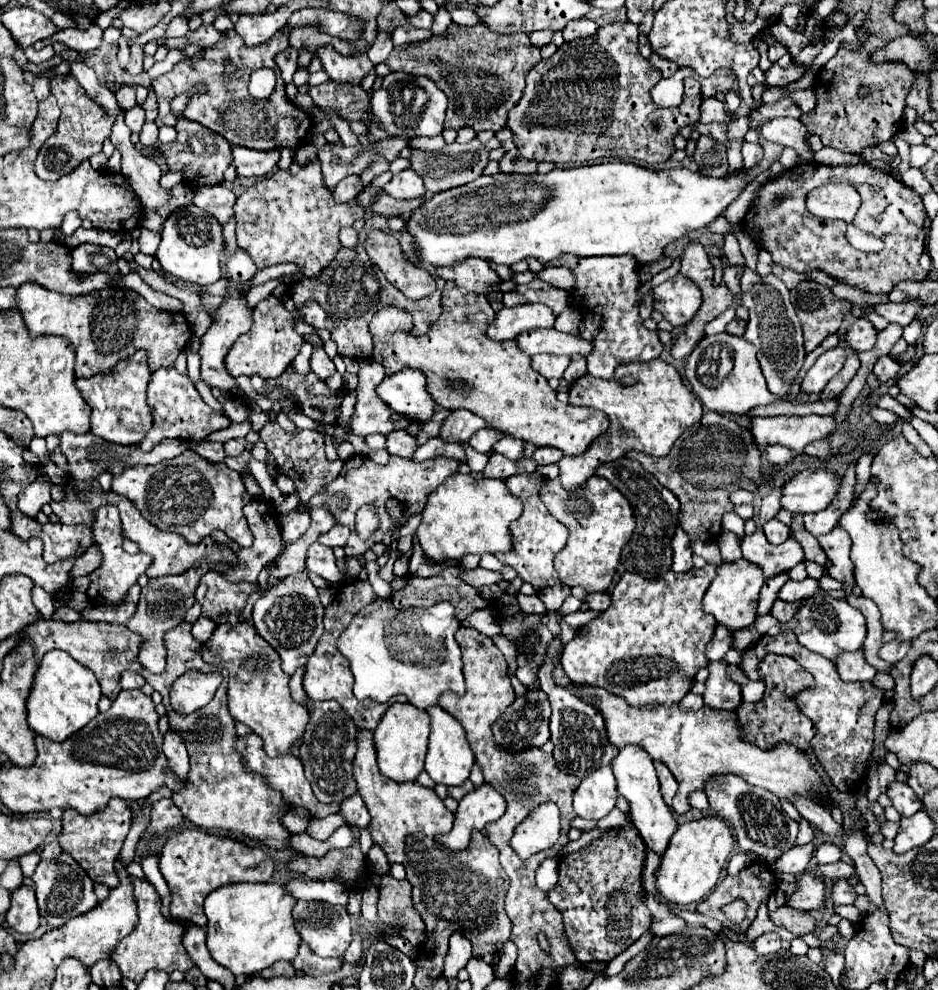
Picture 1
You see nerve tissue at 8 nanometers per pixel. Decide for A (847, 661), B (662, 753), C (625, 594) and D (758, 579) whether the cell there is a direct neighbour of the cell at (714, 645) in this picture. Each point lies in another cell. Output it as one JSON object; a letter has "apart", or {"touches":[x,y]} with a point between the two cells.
{"A":"apart","B":"apart","C":{"touches":[708,643]},"D":{"touches":[725,627]}}

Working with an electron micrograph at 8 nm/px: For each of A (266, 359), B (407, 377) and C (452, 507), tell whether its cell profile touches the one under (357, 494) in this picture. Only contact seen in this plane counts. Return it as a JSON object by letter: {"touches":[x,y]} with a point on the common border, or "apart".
{"A":"apart","B":"apart","C":{"touches":[436,489]}}

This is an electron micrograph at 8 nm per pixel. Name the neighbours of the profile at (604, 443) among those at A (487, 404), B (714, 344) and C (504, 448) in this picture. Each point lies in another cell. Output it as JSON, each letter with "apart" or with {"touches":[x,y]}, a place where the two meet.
{"A":{"touches":[597,436]},"B":{"touches":[695,394]},"C":"apart"}

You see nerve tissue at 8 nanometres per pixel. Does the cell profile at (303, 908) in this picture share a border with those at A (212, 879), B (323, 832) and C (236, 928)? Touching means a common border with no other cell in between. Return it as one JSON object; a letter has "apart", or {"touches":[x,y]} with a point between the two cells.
{"A":"apart","B":"apart","C":{"touches":[294,922]}}

